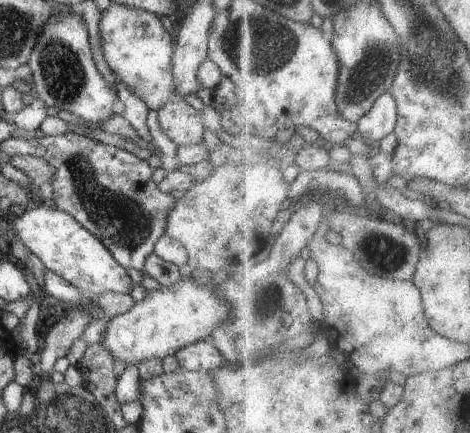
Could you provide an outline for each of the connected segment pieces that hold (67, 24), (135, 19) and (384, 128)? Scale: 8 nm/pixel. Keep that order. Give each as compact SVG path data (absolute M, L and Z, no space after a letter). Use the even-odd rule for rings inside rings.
M66 6L65 11L50 15L42 25L27 63L33 72L33 87L46 105L71 112L86 122L100 123L114 116L112 106L118 95L96 69L88 38L80 10Z
M112 3L101 12L100 46L113 75L122 80L148 108L158 110L172 100L175 80L172 72L173 45L160 17L150 11Z
M388 92L378 99L370 114L360 120L360 132L372 140L384 140L390 132L396 132L399 123L397 96Z

